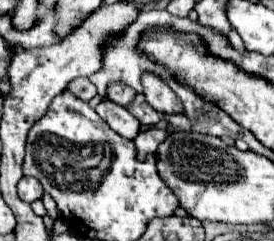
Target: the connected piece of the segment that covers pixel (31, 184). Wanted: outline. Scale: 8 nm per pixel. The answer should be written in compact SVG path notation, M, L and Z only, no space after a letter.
M23 177L23 179L19 181L17 189L19 189L21 201L25 201L25 203L33 203L33 201L37 201L37 199L43 197L43 187L41 187L41 183L39 183L37 179L33 179L33 177Z

